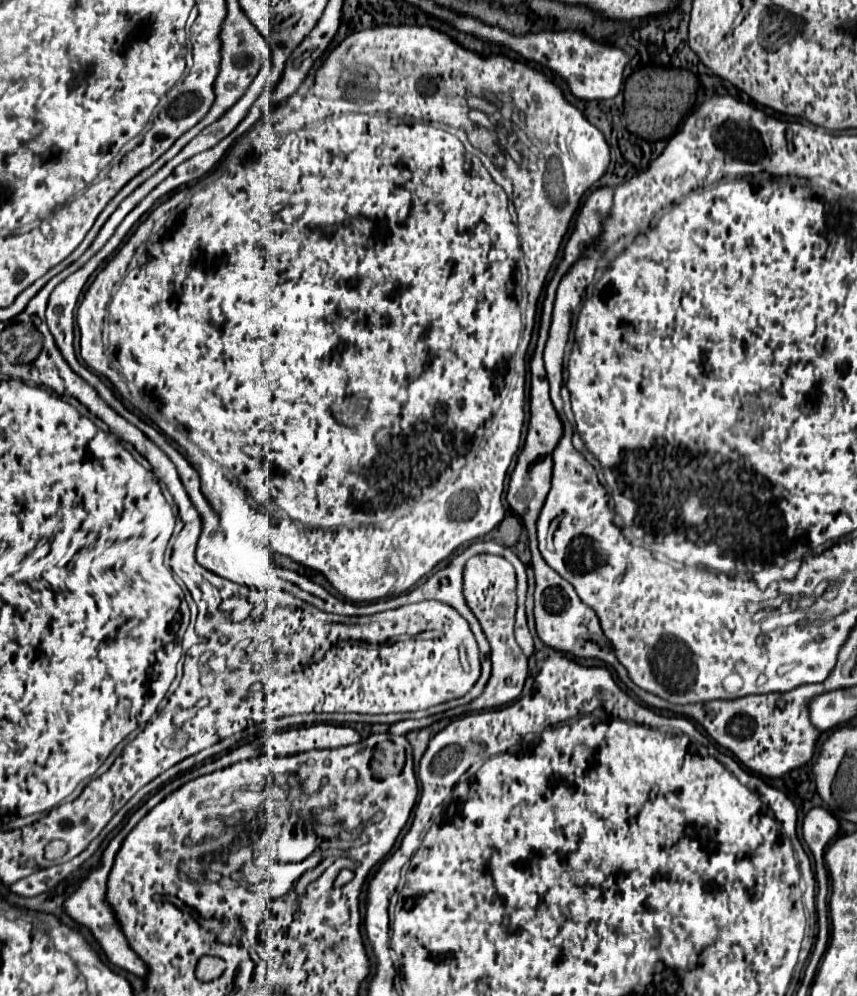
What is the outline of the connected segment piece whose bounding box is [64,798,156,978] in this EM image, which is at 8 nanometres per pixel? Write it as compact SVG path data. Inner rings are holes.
M148 798L148 800L142 800L138 806L134 806L134 810L130 810L130 816L128 816L128 822L126 822L126 826L110 840L110 844L108 844L108 848L104 850L104 854L102 854L102 862L100 862L100 866L96 868L96 870L92 870L90 872L90 876L80 884L80 888L64 902L64 908L66 908L66 912L76 920L76 922L80 922L80 924L84 924L84 926L88 926L90 930L92 930L92 934L94 934L94 938L100 942L100 946L102 946L102 950L104 950L104 954L108 956L108 960L114 964L114 966L118 966L118 968L122 968L122 970L128 970L130 974L136 974L138 978L146 978L146 974L148 974L148 966L146 966L146 962L130 948L130 944L128 944L128 940L126 940L126 936L122 934L122 930L120 930L120 924L118 924L118 918L116 918L116 912L112 910L112 906L110 906L110 902L106 900L106 882L108 882L108 874L110 874L110 870L112 870L112 864L114 864L114 856L116 856L116 852L120 850L120 846L122 846L122 842L124 842L124 838L128 836L128 832L148 814L148 810L152 810L156 806L156 802L154 802L154 798Z

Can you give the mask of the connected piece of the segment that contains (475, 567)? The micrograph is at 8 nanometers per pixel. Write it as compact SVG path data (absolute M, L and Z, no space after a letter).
M480 554L480 556L470 558L470 562L466 562L464 590L466 590L466 600L470 602L470 608L474 610L476 618L482 622L482 630L492 646L492 652L490 652L492 676L482 696L478 696L472 704L460 706L462 712L454 710L454 714L466 714L466 712L478 712L478 710L504 706L520 696L524 682L528 678L528 658L524 656L524 652L518 648L514 640L516 572L512 564L504 560L502 556L492 556L492 554Z

